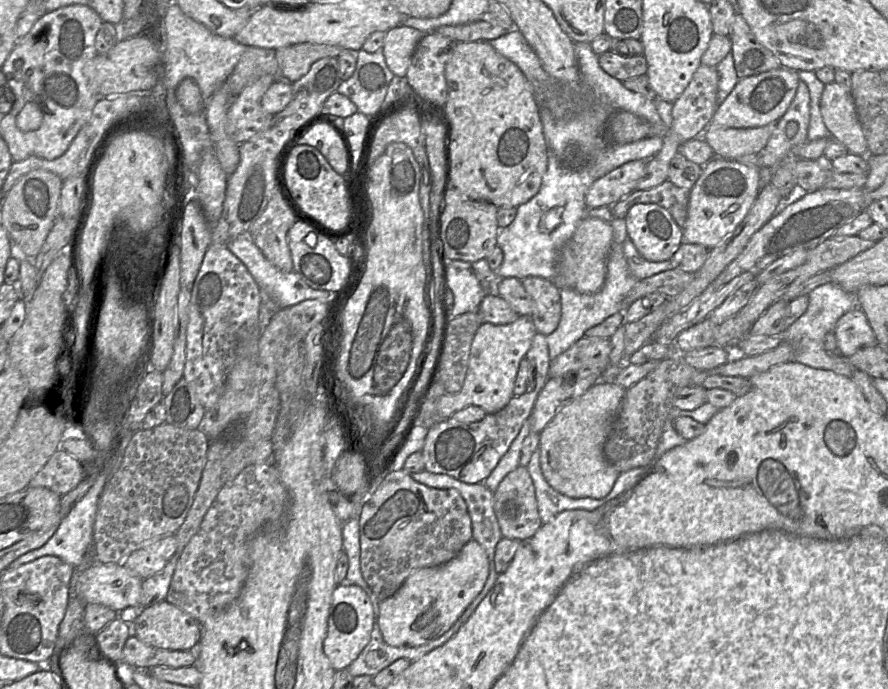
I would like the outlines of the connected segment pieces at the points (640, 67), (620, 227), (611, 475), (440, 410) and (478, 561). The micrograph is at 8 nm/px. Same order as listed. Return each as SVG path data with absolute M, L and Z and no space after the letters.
M607 51L598 56L598 62L608 75L621 82L645 75L648 67L643 54L623 56L612 51Z
M609 206L586 209L586 215L597 217L608 223L613 229L613 239L608 253L606 276L601 289L595 293L581 293L574 288L560 287L561 317L557 328L546 336L549 357L554 358L568 350L575 342L584 337L585 332L616 313L624 313L622 301L638 283L629 270L628 263L623 251L624 241L628 238L625 220L613 215Z
M600 382L564 406L540 433L540 463L549 485L571 498L604 498L620 472L604 454L606 441L618 417L625 388L615 382Z
M519 316L514 322L504 325L482 323L473 338L468 369L462 389L455 394L444 394L436 401L437 418L445 420L455 412L474 405L482 408L486 414L496 413L503 409L514 397L513 388L521 360L531 347L536 331L529 316Z
M473 539L451 561L412 572L394 595L379 602L383 640L393 647L419 647L439 638L481 592L488 575L487 554Z

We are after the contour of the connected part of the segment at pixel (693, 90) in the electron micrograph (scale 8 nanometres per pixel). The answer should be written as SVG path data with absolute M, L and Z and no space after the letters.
M700 65L693 74L691 81L684 92L672 103L672 123L668 133L663 137L663 146L660 151L646 161L646 170L637 184L636 190L654 188L668 180L669 163L679 151L682 143L700 137L709 126L719 104L718 72L716 66Z

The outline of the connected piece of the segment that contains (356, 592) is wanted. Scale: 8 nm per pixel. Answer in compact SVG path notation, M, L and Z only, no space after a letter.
M341 583L333 591L323 651L335 671L343 670L357 659L371 639L374 623L372 603L358 585Z

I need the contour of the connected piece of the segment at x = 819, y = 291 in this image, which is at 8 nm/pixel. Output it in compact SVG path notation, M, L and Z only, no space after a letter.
M833 282L816 287L809 295L809 305L805 313L790 325L781 335L782 341L788 342L794 349L793 360L812 368L830 370L836 374L852 378L856 369L839 353L829 353L824 347L824 337L832 332L837 321L856 305L855 294L842 289Z

